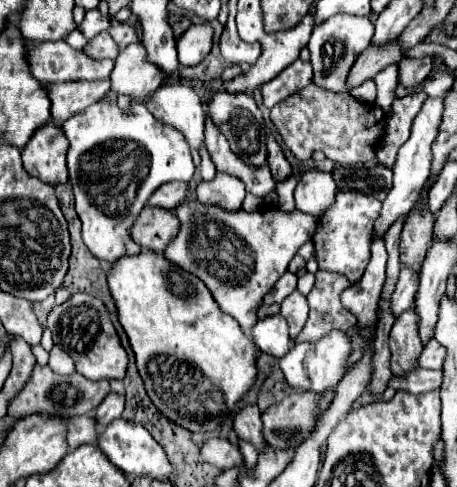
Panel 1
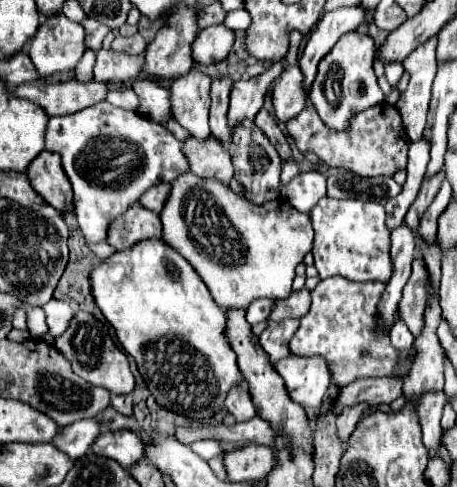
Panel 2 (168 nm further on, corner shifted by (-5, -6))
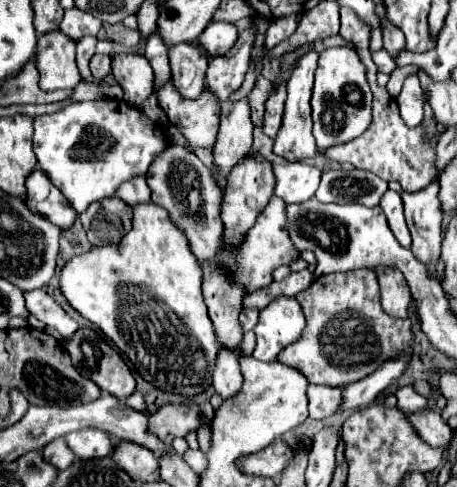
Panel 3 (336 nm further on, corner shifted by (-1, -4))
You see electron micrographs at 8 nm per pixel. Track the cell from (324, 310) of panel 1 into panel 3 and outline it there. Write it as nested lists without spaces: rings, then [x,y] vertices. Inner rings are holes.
[[[359,268],[353,272],[345,272],[345,274],[319,276],[313,280],[313,284],[305,292],[301,292],[301,296],[297,296],[297,300],[303,302],[301,308],[307,318],[305,330],[299,340],[295,340],[285,350],[281,350],[281,356],[277,356],[277,360],[305,372],[311,384],[345,386],[345,384],[365,378],[365,374],[371,374],[389,356],[397,356],[399,352],[407,352],[410,355],[413,353],[412,321],[409,318],[391,318],[381,310],[377,274],[369,272],[369,268]]]

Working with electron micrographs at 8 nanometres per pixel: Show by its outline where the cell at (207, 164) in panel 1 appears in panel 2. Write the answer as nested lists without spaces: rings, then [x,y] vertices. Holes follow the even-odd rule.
[[[191,68],[189,74],[175,78],[169,86],[173,98],[173,118],[195,138],[209,138],[209,86],[211,76]]]

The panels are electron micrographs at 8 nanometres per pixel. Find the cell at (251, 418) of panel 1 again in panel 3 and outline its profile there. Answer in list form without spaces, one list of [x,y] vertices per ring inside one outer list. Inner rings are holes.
[[[221,348],[217,356],[217,368],[213,370],[213,388],[223,398],[229,400],[241,392],[243,376],[239,370],[239,360],[235,352]]]

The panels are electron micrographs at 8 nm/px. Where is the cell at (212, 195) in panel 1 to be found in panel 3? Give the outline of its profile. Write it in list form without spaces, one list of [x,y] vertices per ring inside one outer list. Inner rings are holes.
[[[165,84],[159,92],[161,108],[165,110],[169,122],[179,128],[179,132],[189,142],[187,148],[195,152],[197,148],[211,150],[217,142],[219,128],[219,106],[213,96],[205,90],[205,96],[199,100],[181,100],[177,92],[173,92],[173,84]]]

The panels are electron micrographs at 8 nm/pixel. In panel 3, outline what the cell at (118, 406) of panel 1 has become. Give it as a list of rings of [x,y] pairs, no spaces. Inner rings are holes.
[[[57,438],[57,440],[49,442],[43,448],[43,452],[45,452],[45,460],[49,460],[51,464],[57,464],[57,468],[61,468],[61,470],[69,468],[69,464],[75,458],[75,454],[71,452],[71,448],[67,446],[67,442],[63,438]]]

